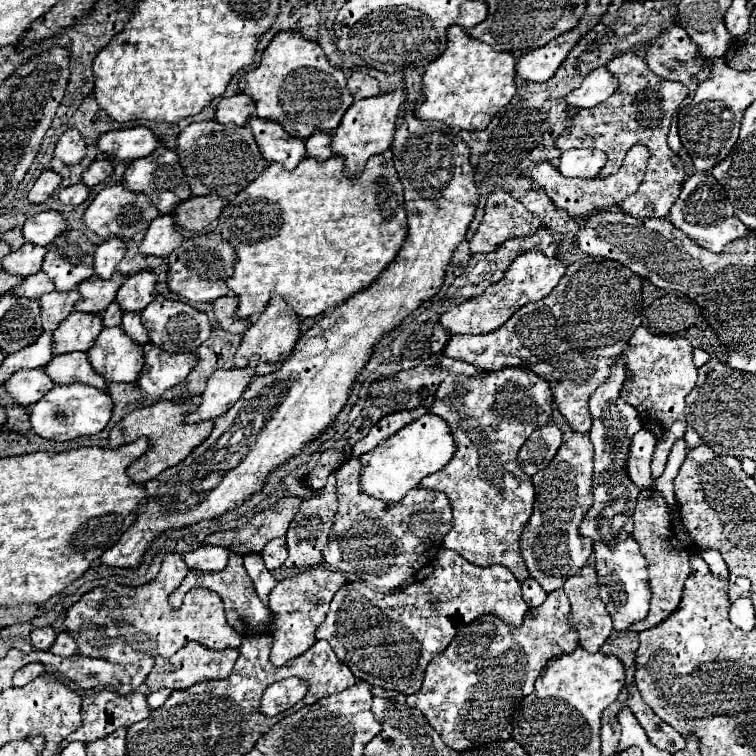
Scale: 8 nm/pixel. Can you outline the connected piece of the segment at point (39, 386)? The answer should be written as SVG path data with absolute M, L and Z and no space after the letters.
M21 369L11 375L11 379L5 383L7 395L19 403L21 407L29 407L41 399L49 389L53 389L53 381L45 375L41 369Z

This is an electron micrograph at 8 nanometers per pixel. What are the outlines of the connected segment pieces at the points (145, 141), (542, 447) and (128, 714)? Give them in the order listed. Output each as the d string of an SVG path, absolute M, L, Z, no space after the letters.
M131 127L121 131L107 131L97 141L95 147L105 153L111 161L131 163L133 159L151 155L157 147L157 137L147 127Z
M551 421L545 427L533 431L533 435L519 449L517 463L523 469L523 473L527 473L531 477L549 465L549 461L553 459L553 455L559 449L559 445L561 445L561 431Z
M91 689L83 693L83 707L81 707L81 715L83 715L83 725L71 735L73 741L83 741L83 743L91 743L97 741L109 733L113 733L119 727L129 727L141 719L145 719L151 713L151 707L147 703L147 697L139 691L129 693L129 695L117 695L115 691L107 691L107 689Z

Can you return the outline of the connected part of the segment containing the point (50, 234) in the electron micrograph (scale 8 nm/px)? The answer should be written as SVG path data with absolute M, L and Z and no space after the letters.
M41 211L27 217L23 225L23 239L33 245L47 245L65 231L65 219L57 211Z

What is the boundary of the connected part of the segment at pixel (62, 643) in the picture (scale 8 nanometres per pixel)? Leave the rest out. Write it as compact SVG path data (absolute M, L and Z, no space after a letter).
M59 633L55 643L49 647L49 651L55 653L55 655L75 655L77 645L73 643L73 637L69 637L67 633Z

